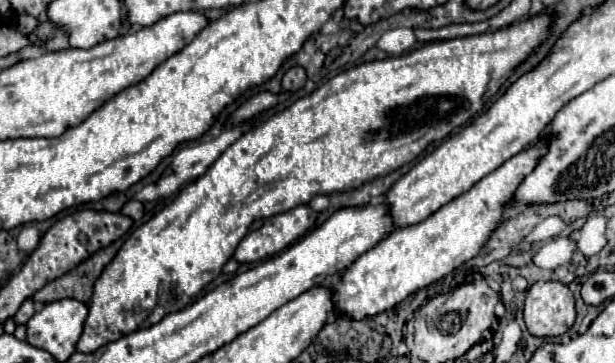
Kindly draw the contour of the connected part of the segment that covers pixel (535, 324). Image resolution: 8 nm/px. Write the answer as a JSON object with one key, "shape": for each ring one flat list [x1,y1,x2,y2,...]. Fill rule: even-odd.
{"shape":[[535,282,527,290,523,320,533,336,561,336,575,322,575,300,561,282]]}

